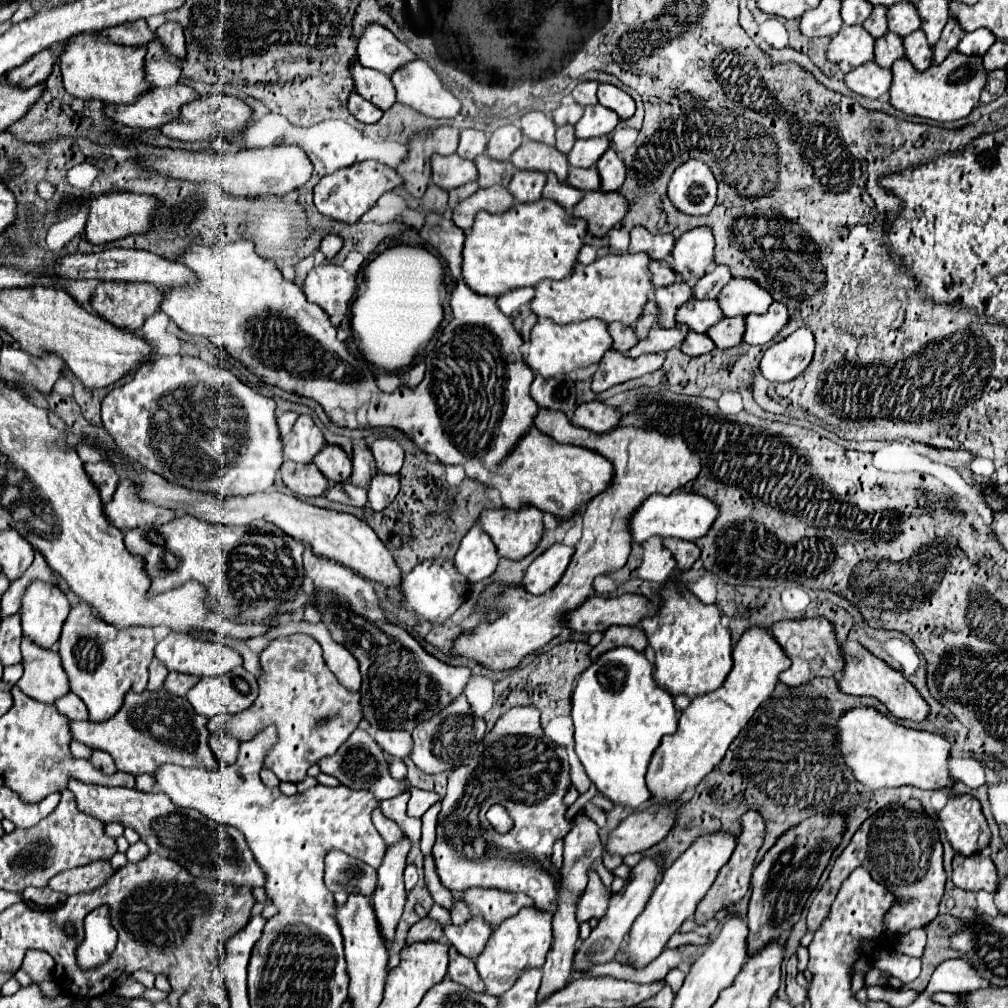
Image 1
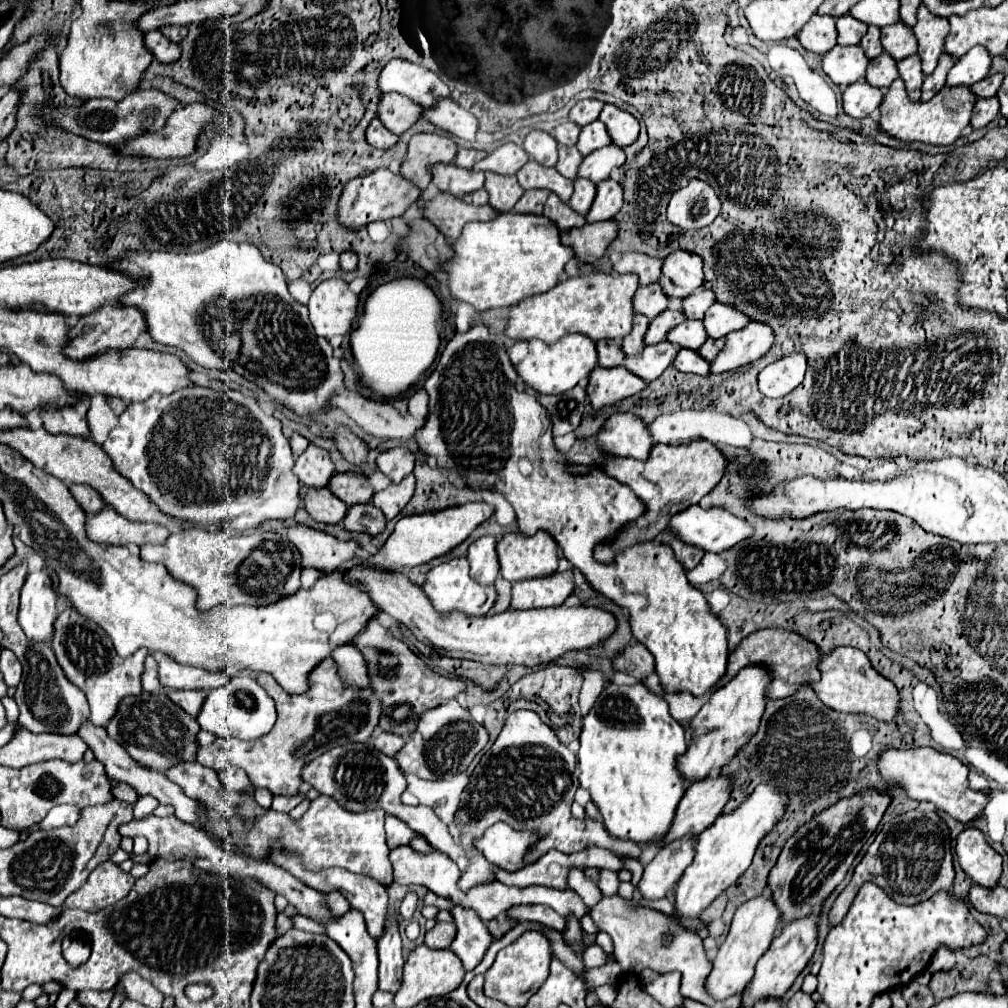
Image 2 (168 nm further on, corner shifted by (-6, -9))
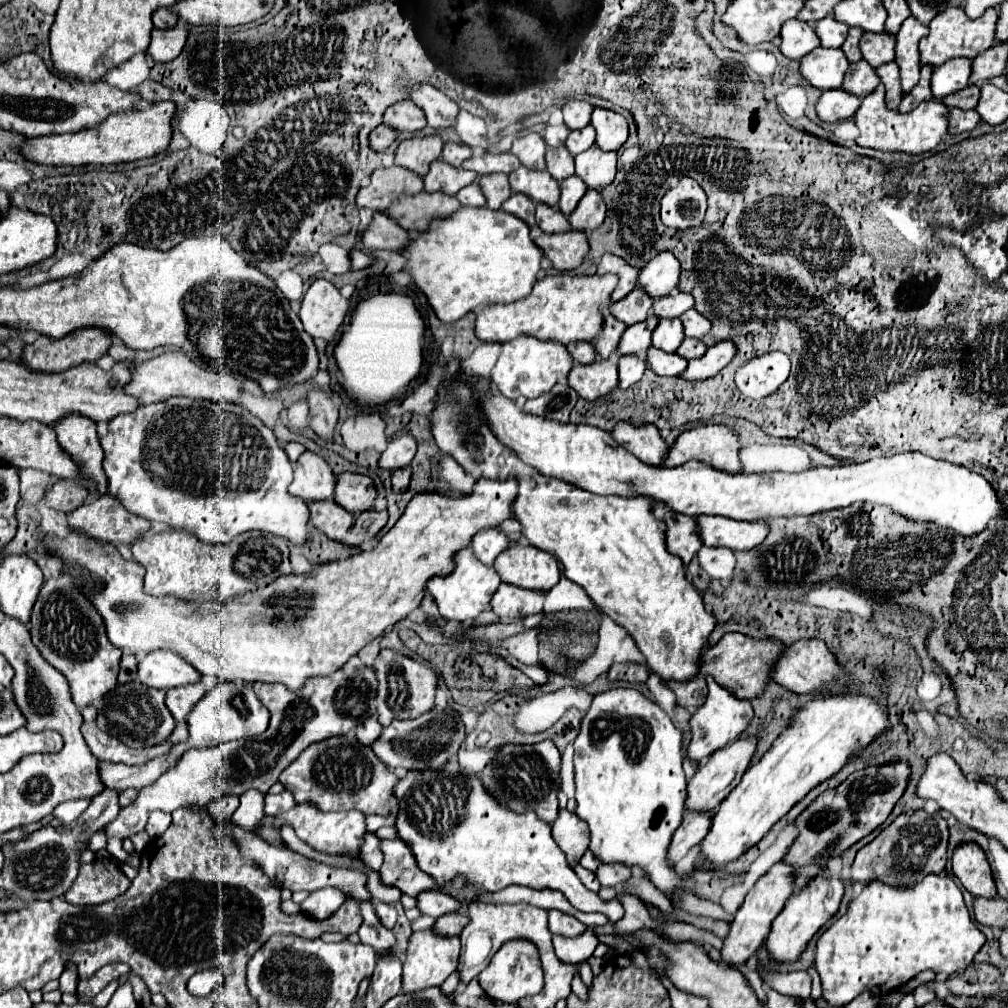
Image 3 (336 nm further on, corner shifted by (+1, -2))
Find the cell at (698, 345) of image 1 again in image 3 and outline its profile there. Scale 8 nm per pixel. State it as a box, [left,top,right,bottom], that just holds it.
[648,348,688,376]

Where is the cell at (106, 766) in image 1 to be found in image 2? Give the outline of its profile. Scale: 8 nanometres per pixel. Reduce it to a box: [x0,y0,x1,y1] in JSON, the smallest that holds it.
[111,781,137,805]

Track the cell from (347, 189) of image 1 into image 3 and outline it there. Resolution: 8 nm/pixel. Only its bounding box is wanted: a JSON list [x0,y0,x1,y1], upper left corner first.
[356,166,424,212]

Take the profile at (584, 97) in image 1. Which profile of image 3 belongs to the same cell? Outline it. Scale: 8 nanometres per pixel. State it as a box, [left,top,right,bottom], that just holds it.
[562,100,592,130]

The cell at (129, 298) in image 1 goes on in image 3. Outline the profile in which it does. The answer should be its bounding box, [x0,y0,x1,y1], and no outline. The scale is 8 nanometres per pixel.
[24,326,112,372]

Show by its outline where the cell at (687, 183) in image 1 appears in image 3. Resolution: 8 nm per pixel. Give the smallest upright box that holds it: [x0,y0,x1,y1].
[662,176,706,230]

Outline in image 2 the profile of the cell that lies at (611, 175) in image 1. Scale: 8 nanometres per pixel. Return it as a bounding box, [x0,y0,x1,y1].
[585,179,623,223]

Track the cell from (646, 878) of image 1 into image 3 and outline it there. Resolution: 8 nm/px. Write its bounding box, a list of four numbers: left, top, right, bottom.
[668,812,712,864]

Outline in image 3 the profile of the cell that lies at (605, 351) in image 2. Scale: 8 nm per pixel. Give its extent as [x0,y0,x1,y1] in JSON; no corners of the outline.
[568,342,596,364]

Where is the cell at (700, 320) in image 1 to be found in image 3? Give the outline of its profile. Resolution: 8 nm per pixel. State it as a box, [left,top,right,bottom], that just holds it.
[652,318,684,352]

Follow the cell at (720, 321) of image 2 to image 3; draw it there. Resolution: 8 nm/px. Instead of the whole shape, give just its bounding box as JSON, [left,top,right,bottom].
[680,308,712,338]

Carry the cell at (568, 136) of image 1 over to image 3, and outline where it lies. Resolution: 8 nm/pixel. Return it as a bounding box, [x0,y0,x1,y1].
[546,146,574,180]

